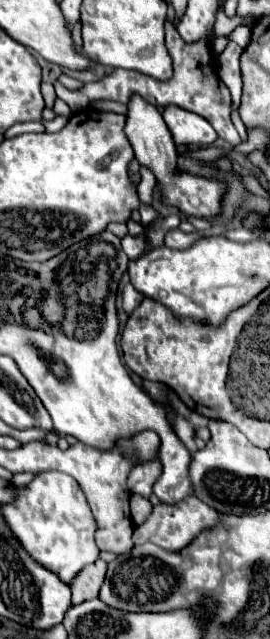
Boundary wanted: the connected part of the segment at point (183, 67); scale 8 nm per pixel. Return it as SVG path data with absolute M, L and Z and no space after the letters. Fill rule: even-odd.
M171 21L165 23L165 45L167 45L167 51L173 59L173 75L165 81L159 81L151 75L143 75L143 73L137 73L137 71L131 71L131 69L125 69L125 71L115 71L113 75L101 79L101 81L95 81L95 83L87 83L83 89L79 91L69 91L65 89L59 81L55 83L55 91L57 91L57 97L63 99L71 111L81 111L89 105L89 101L93 99L111 99L111 101L119 101L119 103L127 103L129 97L133 93L139 93L143 95L151 105L177 105L181 109L187 109L187 111L193 111L201 117L205 117L213 129L217 131L217 135L231 143L233 147L237 147L241 143L239 139L239 133L235 131L233 123L231 123L231 95L229 95L229 89L225 87L225 83L217 77L217 63L215 59L211 57L211 43L207 41L199 41L199 43L185 43L177 29L173 27ZM217 89L219 89L219 95L217 95Z

